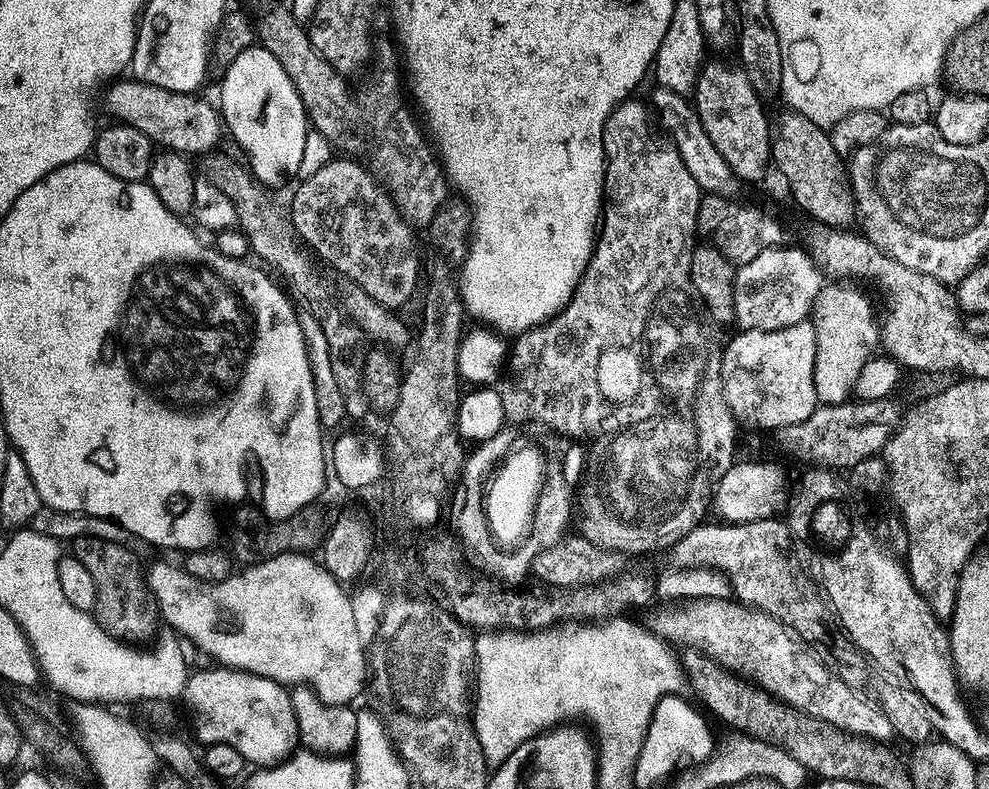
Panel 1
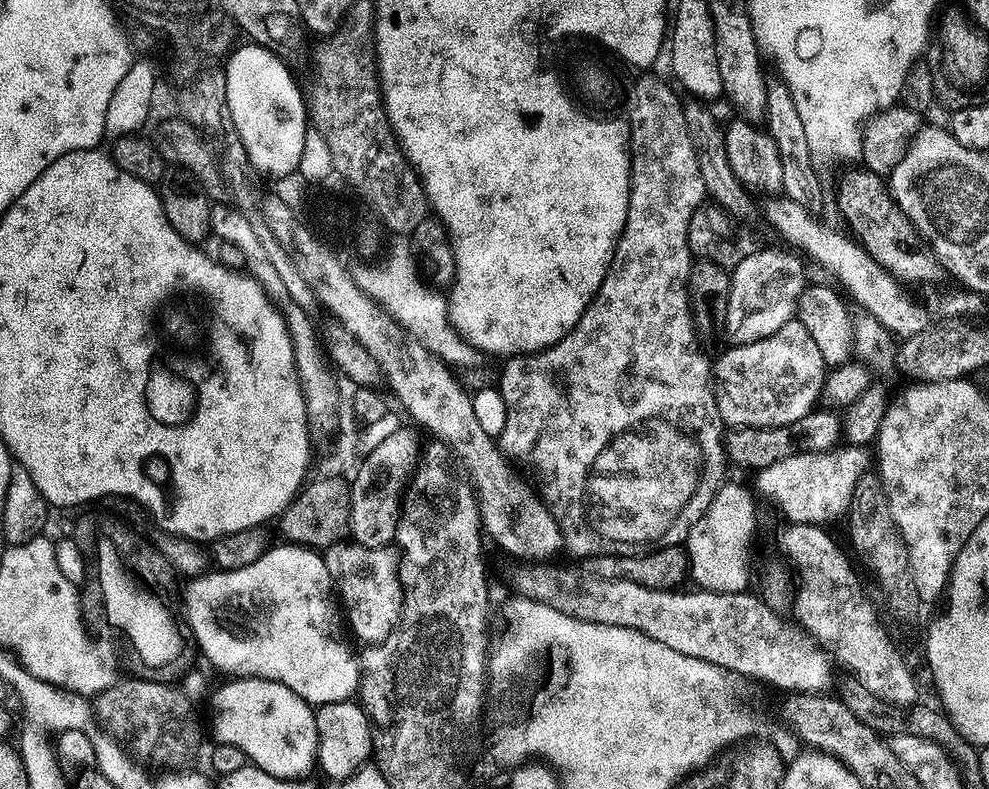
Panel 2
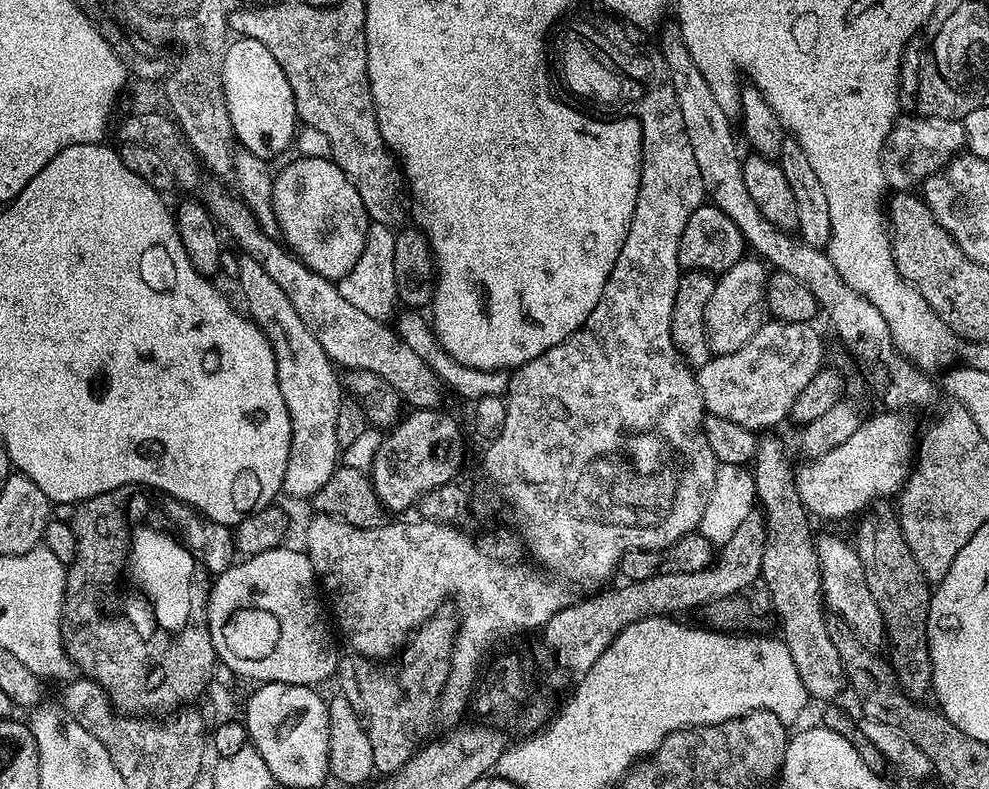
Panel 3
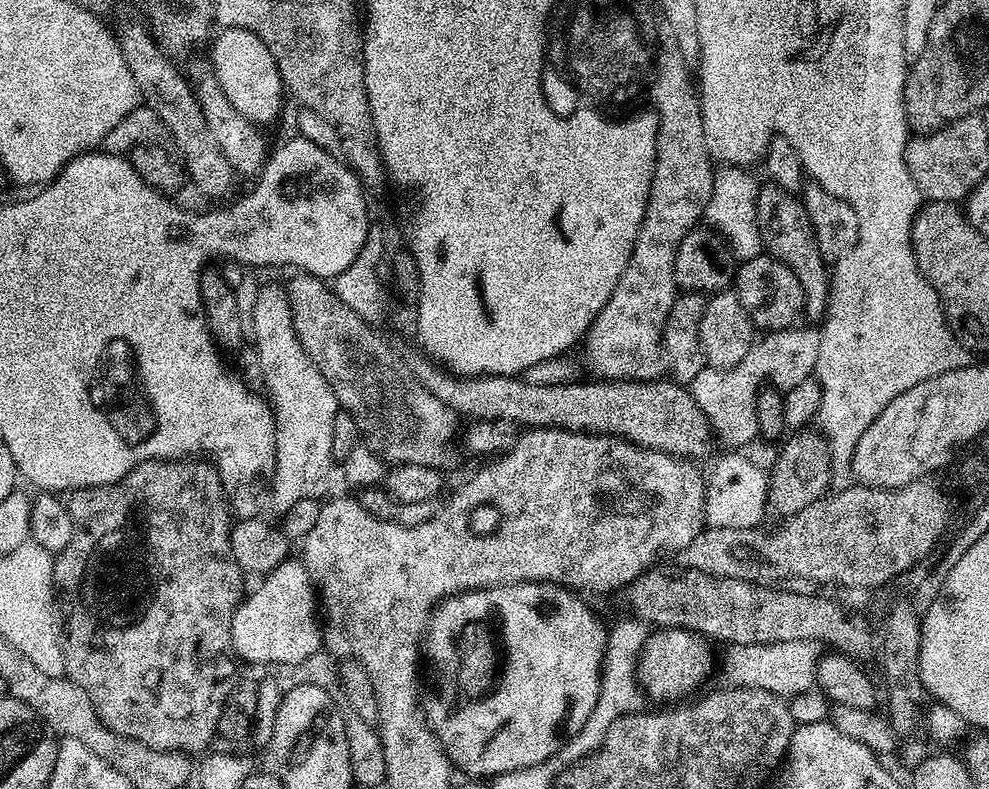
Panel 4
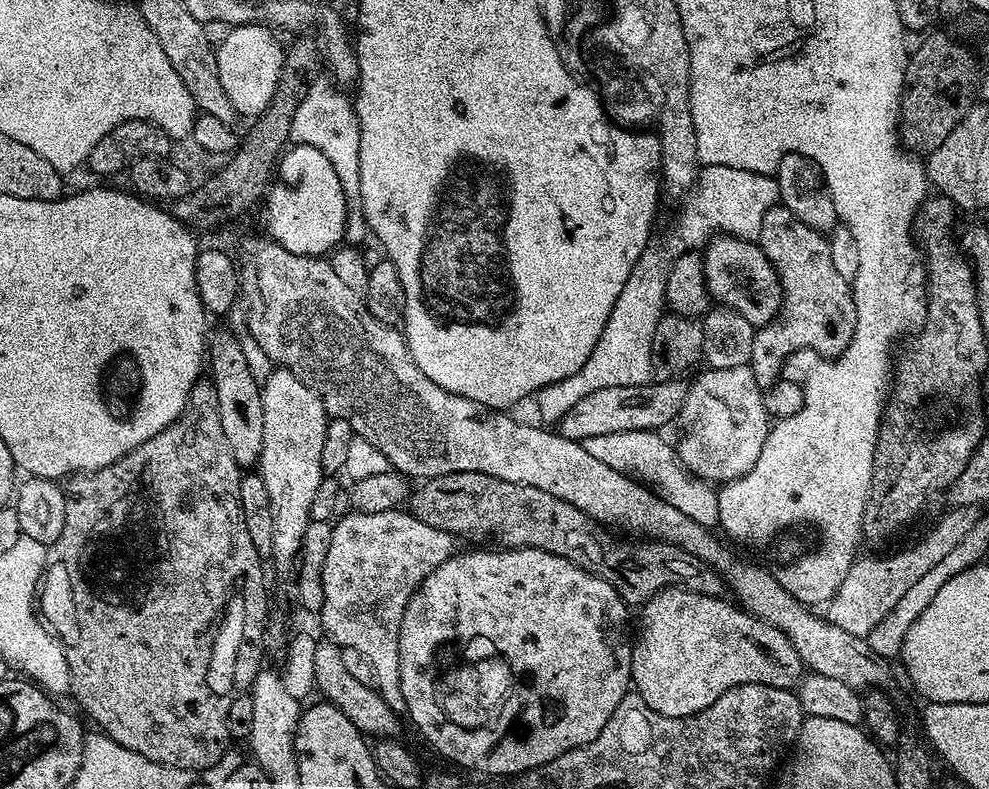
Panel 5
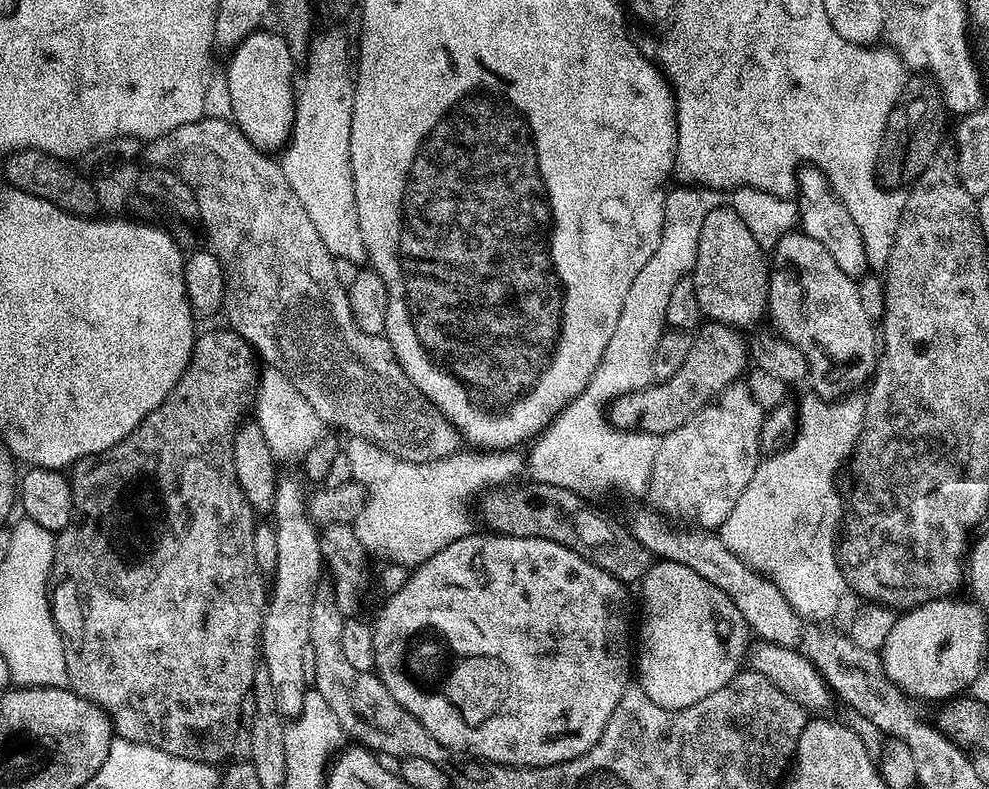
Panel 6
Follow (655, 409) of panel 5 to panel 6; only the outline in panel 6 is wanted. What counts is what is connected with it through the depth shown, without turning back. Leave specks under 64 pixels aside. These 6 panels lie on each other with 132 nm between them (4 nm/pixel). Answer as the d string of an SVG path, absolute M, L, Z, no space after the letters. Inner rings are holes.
M705 323L695 333L690 354L686 354L682 367L675 374L670 374L670 378L617 396L607 405L608 423L619 432L651 432L658 437L678 430L678 426L685 424L694 413L745 375L750 364L750 348L740 336L743 335L727 324Z

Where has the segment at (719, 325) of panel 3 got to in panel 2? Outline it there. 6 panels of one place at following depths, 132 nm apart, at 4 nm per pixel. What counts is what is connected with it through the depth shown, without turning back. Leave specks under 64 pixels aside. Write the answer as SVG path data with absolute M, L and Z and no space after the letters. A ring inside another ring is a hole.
M758 248L752 255L747 255L734 269L731 269L729 280L731 288L725 297L726 334L731 345L740 345L759 341L778 331L785 323L788 323L795 317L797 298L801 296L806 287L804 280L804 268L802 261L795 253L788 250L764 250Z

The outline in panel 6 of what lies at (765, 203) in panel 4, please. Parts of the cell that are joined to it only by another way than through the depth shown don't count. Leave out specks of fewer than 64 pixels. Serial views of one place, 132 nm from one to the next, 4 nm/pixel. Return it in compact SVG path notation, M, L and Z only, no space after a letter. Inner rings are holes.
M803 230L785 233L776 247L770 252L770 271L768 274L768 306L767 319L777 328L779 335L793 344L808 363L808 380L812 384L811 391L821 400L829 402L840 399L851 393L855 384L860 384L873 375L878 359L878 328L866 314L862 306L862 298L858 298L856 280L848 276L834 262L830 250L822 246L822 242L814 242Z

